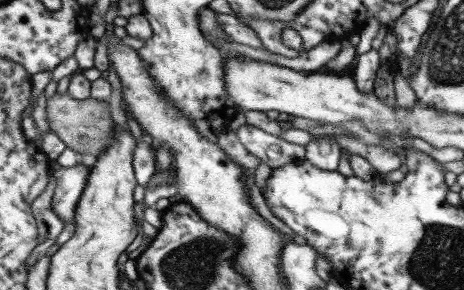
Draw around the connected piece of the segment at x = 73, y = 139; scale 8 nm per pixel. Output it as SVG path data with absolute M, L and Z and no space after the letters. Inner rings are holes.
M56 93L47 99L46 111L51 132L63 140L67 147L87 159L94 159L101 150L113 144L113 119L109 101L102 101L89 97L85 100L75 100L67 93Z

